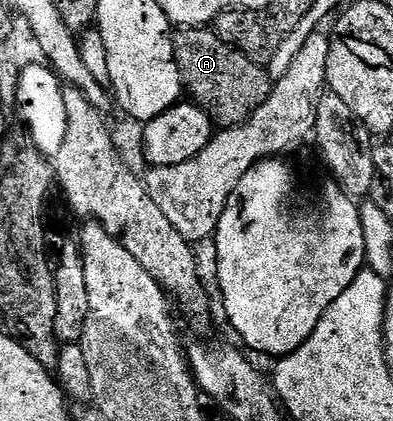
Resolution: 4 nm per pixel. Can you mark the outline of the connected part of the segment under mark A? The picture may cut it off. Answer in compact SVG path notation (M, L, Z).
M206 26L182 28L173 33L174 61L182 79L185 95L201 108L219 129L230 128L233 124L242 124L268 98L272 81L269 71L263 65L249 60L242 52L237 52L231 44L225 44L218 33Z

